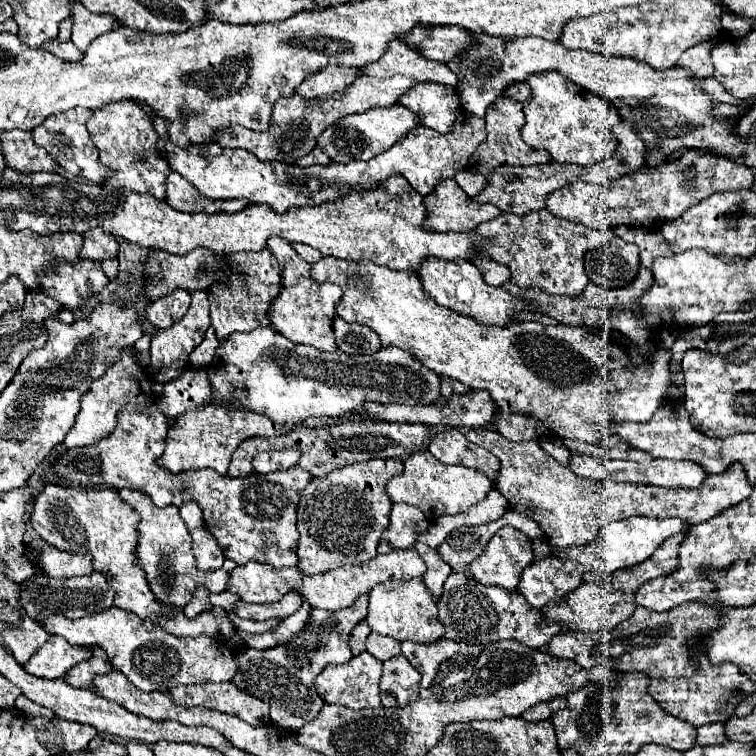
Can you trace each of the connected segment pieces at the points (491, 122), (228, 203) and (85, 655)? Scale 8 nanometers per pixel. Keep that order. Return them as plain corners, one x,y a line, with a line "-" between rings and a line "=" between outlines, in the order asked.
509,96
497,98
487,108
485,122
487,122
487,140
469,158
467,168
471,172
479,172
479,174
489,178
501,166
535,166
535,164
545,164
545,162
551,160
549,152
529,148
529,144
525,144
521,140
521,126
525,124
525,114
523,114
523,104
521,102
509,100
=
171,172
167,178
167,204
179,212
205,212
205,214
235,212
235,210
241,210
243,206
247,206
247,204
243,204
243,200
207,200
207,198
199,196
199,192
177,172
=
51,636
45,646
41,646
31,660
25,664
25,670
41,678
61,678
75,664
89,660
95,646
77,646
69,644
63,636

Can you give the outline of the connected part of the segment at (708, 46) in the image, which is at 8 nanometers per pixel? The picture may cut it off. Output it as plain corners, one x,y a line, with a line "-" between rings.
711,38
707,42
701,42
689,50
685,50
681,54
681,60
677,62
679,68
689,68
693,80
701,82
709,76
713,76
713,64
711,64
711,56
709,52
713,50
713,46
717,46
721,42
721,38

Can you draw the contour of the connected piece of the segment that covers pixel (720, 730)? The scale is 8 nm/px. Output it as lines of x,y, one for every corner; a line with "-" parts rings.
713,722
697,728
697,744
709,746
709,744
723,744
729,738
725,736
725,724
723,722

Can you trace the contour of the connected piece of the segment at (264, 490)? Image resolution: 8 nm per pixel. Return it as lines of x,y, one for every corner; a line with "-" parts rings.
127,404
125,408
121,408
119,412
119,424
113,430
113,434
109,438
103,438
99,444
95,446
83,446
83,448
73,448
73,450
65,450
61,456
57,456
55,464
53,464
53,472
55,476
59,476
61,480
69,480
73,486
99,486
99,484
107,484
111,488
133,488
133,490
141,490
147,492
153,500
155,506
181,506
185,500
197,500
201,510
203,510
203,520
205,520
205,528
215,536
217,544
221,546
225,558
231,558
233,562
247,564
249,560
259,560
259,562
267,562
275,568
281,566
295,566
297,564
297,546
299,546
299,532
297,532
297,504
299,504
299,496
305,490
305,484
309,484
309,480
313,478
309,472
305,472
299,466
293,466
289,470
279,470
279,472
271,472
271,474
257,474
251,472
245,478
231,478
231,476
221,476
215,470
187,470
187,472
179,472
179,474
171,474
165,472
163,468
157,466
157,458
163,454
165,448
165,432
167,432
167,418
165,414
157,408
157,404
149,404
149,406
137,406
137,404

